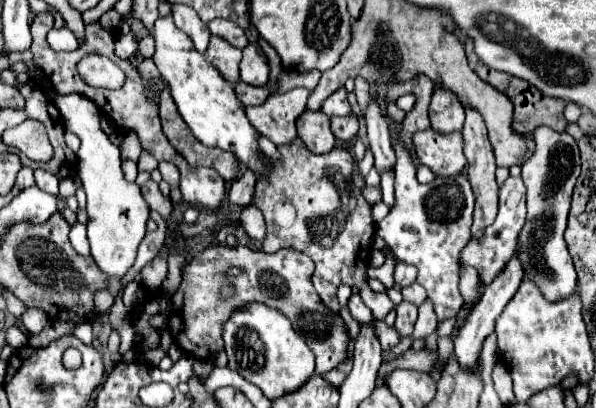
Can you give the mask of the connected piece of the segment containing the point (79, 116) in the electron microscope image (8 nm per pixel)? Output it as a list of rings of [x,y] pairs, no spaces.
[[[52,92],[52,100],[62,114],[64,128],[80,138],[78,150],[78,178],[88,196],[88,240],[90,254],[98,268],[108,278],[122,280],[130,266],[136,260],[136,250],[140,240],[146,234],[148,220],[148,204],[144,202],[140,188],[124,180],[120,168],[120,150],[108,138],[108,134],[100,126],[100,110],[98,106],[82,94],[58,94]]]

